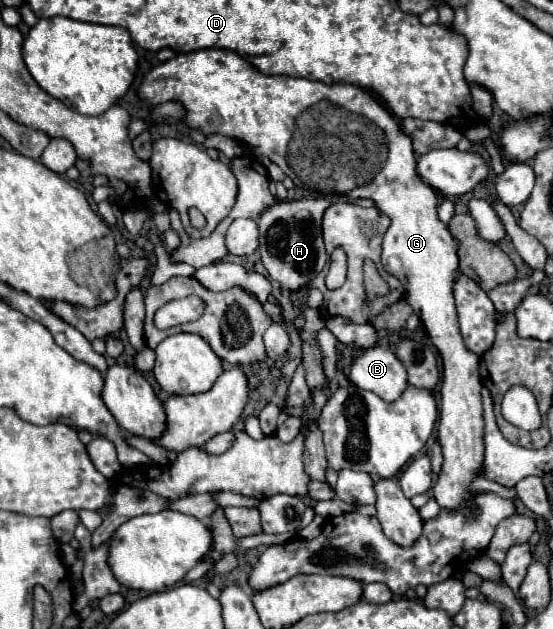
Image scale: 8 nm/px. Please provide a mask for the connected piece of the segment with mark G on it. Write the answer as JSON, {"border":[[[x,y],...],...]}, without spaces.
{"border":[[[200,49],[200,51],[192,51],[192,53],[180,53],[176,55],[174,59],[166,61],[166,63],[160,63],[158,67],[154,67],[150,73],[146,73],[146,77],[142,79],[140,87],[138,87],[138,97],[148,105],[148,107],[156,107],[156,105],[162,105],[162,103],[168,103],[168,101],[176,101],[184,107],[184,123],[192,129],[200,129],[204,135],[212,135],[212,133],[220,133],[220,135],[226,135],[226,137],[232,137],[232,139],[240,139],[244,141],[250,149],[254,149],[252,153],[254,155],[266,155],[272,163],[276,163],[286,175],[294,177],[302,183],[302,187],[306,189],[312,189],[312,191],[320,191],[320,193],[340,193],[340,195],[348,195],[352,199],[360,199],[360,197],[368,197],[376,203],[376,207],[386,213],[392,221],[390,229],[386,231],[384,235],[384,243],[382,243],[382,265],[388,273],[392,273],[394,277],[398,277],[404,287],[406,287],[406,301],[410,303],[410,307],[418,313],[418,317],[422,319],[426,331],[428,331],[428,337],[430,341],[434,343],[434,347],[440,351],[440,357],[442,357],[442,365],[444,365],[444,377],[442,377],[442,389],[440,389],[440,425],[438,425],[438,441],[442,445],[442,453],[444,453],[444,463],[442,463],[442,471],[436,479],[436,485],[432,487],[432,497],[438,501],[438,505],[442,509],[450,509],[450,511],[462,511],[464,509],[464,503],[470,501],[476,491],[472,489],[472,483],[474,479],[482,477],[484,475],[484,419],[482,419],[482,399],[480,399],[480,389],[482,389],[482,383],[480,383],[480,377],[478,377],[478,363],[480,363],[480,357],[476,357],[474,353],[470,353],[462,341],[462,335],[460,335],[460,329],[458,329],[458,317],[456,317],[456,307],[454,307],[454,295],[452,295],[452,281],[454,281],[454,273],[458,269],[458,257],[456,257],[456,247],[458,243],[454,241],[454,237],[450,235],[448,227],[444,223],[438,221],[438,215],[436,215],[436,205],[438,205],[438,199],[436,199],[436,193],[430,185],[426,185],[418,175],[416,175],[416,155],[412,151],[412,141],[408,135],[400,133],[400,127],[398,123],[392,119],[392,115],[364,89],[360,87],[354,87],[354,85],[324,85],[320,81],[310,81],[310,79],[302,79],[302,77],[284,77],[284,75],[264,75],[260,73],[254,65],[250,65],[246,59],[242,59],[238,53],[234,51],[228,51],[228,49]]]}

